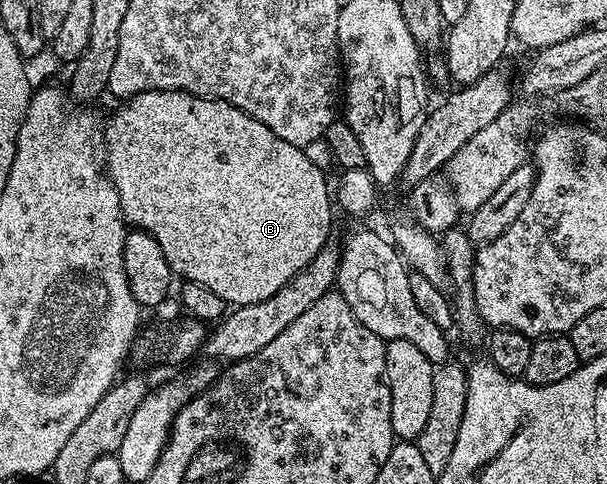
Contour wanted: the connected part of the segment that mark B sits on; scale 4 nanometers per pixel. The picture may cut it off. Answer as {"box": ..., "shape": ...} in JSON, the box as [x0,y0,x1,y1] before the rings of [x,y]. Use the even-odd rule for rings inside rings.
{"box":[101,91,333,305],"shape":[[[141,91],[118,105],[120,107],[112,113],[111,120],[101,127],[101,151],[105,156],[105,170],[119,194],[124,220],[132,228],[149,233],[153,241],[161,245],[165,261],[169,261],[172,272],[178,278],[180,275],[180,280],[200,283],[205,285],[205,289],[213,289],[213,293],[217,293],[217,297],[221,297],[228,305],[253,305],[265,301],[265,297],[273,297],[273,293],[277,293],[281,285],[288,283],[298,271],[304,271],[309,261],[313,261],[319,250],[328,244],[327,234],[331,231],[333,199],[329,194],[329,187],[327,191],[324,168],[313,165],[304,148],[289,145],[289,141],[281,141],[281,137],[277,137],[273,129],[261,125],[261,121],[249,117],[249,113],[225,101],[190,95],[188,91]]]}

